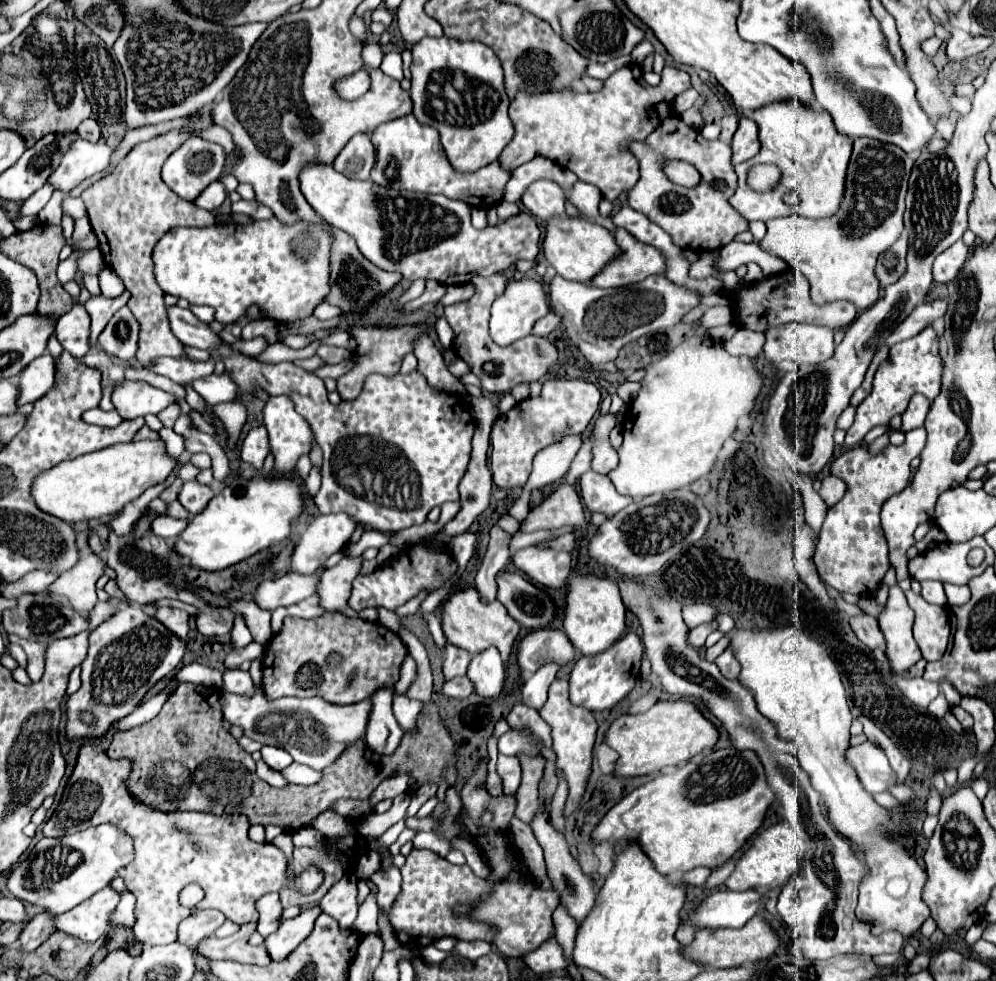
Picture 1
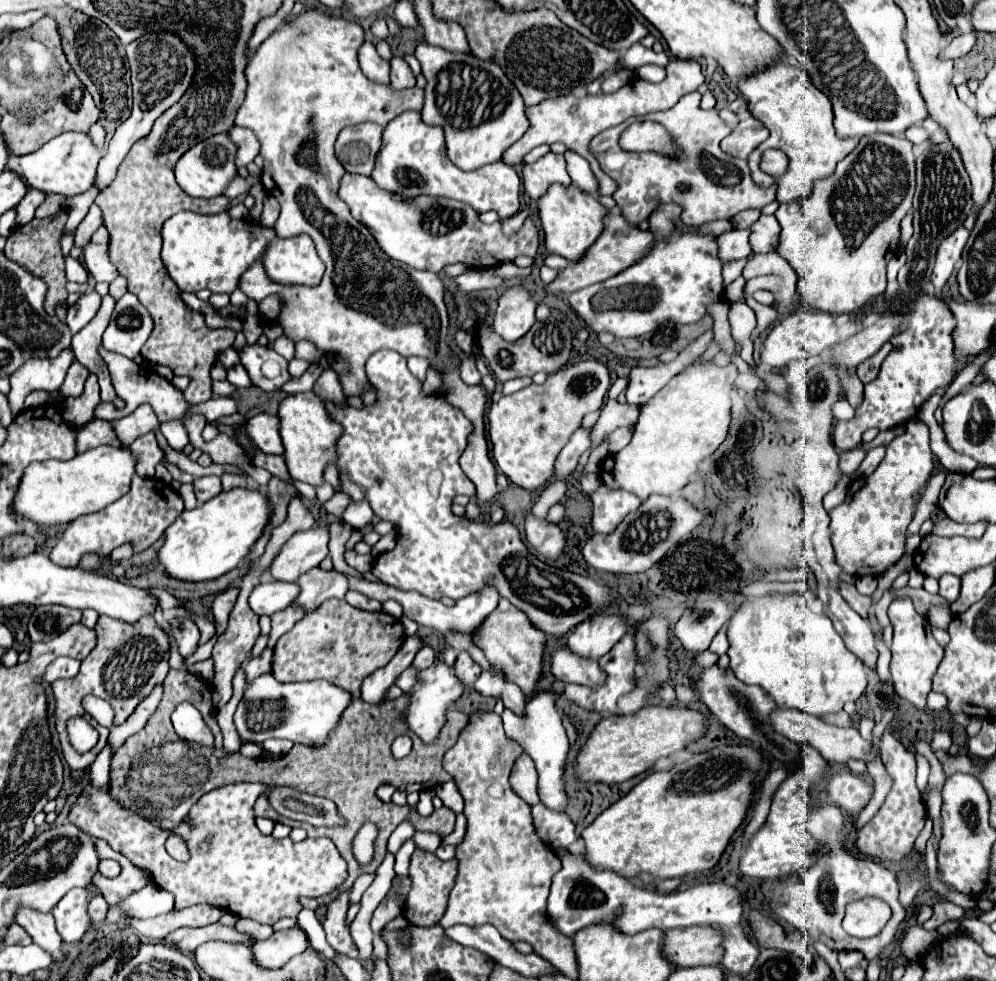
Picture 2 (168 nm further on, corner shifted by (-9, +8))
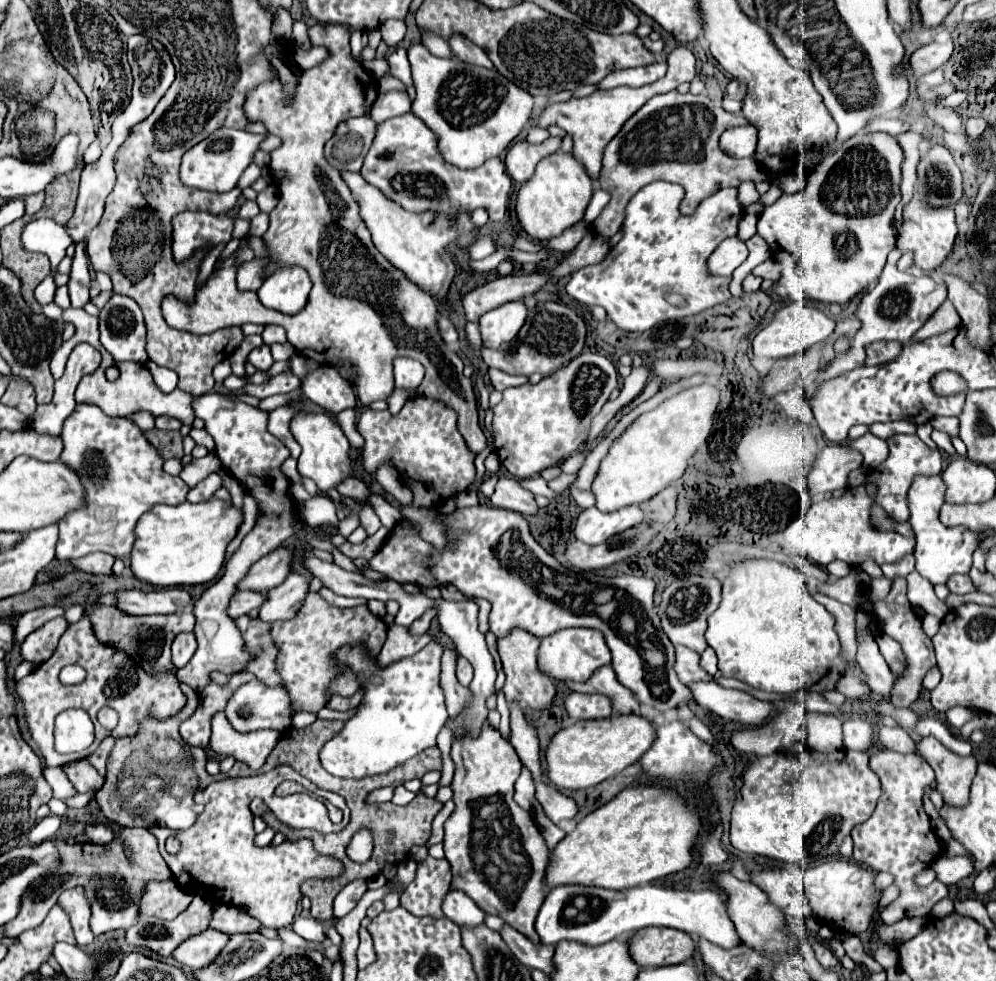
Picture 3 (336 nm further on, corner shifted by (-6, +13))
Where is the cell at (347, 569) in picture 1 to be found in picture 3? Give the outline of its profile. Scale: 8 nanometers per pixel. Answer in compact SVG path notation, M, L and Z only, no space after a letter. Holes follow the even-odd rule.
M290 574L280 586L266 590L266 600L258 608L258 618L264 622L290 620L298 612L300 604L306 598L308 578L300 574Z

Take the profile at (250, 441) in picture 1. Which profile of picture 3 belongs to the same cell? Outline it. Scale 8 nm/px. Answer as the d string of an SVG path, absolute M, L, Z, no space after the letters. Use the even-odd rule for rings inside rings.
M276 408L270 412L270 418L268 418L268 432L286 444L286 448L292 452L292 458L298 458L298 454L300 454L300 446L294 440L294 436L290 434L290 422L296 414L298 414L298 410L294 410L294 408Z

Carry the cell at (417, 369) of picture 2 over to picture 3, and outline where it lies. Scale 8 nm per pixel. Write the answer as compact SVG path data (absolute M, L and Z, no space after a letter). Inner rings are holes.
M396 358L394 378L396 378L396 388L416 390L424 378L424 366L412 358Z

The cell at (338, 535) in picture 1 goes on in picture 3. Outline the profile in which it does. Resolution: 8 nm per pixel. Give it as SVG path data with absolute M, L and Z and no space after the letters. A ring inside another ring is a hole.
M276 548L248 570L248 574L238 582L238 590L264 592L278 586L290 574L290 564L292 548Z

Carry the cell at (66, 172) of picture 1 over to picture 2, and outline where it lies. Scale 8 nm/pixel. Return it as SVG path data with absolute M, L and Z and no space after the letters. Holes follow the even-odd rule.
M61 133L59 137L53 137L35 153L23 157L11 157L7 169L25 177L31 189L41 189L47 193L59 193L71 197L77 193L85 193L93 185L97 163L101 161L103 155L105 151L97 149L87 133Z

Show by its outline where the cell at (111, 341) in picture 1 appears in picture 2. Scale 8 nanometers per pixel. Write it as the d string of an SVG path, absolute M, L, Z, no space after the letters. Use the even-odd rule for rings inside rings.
M125 293L113 311L111 323L103 333L103 347L135 359L153 331L153 317L139 303L137 297Z

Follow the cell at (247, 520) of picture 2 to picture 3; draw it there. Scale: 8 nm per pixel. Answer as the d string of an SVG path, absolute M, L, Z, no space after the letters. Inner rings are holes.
M208 500L202 504L156 504L148 510L134 528L134 544L130 554L130 570L136 580L154 588L204 584L218 576L224 564L224 550L236 536L242 524L242 510L230 502Z

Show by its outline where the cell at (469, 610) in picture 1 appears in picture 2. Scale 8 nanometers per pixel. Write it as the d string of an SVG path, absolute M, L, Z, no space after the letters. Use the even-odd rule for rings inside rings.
M499 599L499 605L493 613L487 615L485 623L477 627L477 639L475 645L485 653L489 663L499 667L507 679L519 689L531 697L535 691L535 683L541 675L541 657L543 657L543 645L545 645L545 633L533 627L529 617L513 607L507 599Z

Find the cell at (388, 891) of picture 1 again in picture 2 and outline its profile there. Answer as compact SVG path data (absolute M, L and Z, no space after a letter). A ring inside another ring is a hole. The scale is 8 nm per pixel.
M395 879L395 885L393 885L393 891L381 901L381 905L375 909L373 913L373 919L371 919L371 929L373 933L381 933L383 927L393 921L397 915L401 915L401 899L397 895L397 879Z

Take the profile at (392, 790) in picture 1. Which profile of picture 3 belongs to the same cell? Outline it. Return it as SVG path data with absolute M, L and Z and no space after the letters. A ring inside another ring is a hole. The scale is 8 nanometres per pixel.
M378 788L366 796L366 802L368 804L382 804L382 802L390 802L392 796L394 796L394 788Z

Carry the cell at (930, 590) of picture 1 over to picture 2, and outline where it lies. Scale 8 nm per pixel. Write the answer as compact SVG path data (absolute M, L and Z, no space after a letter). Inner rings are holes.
M943 575L939 579L939 595L943 599L947 599L949 603L953 603L957 597L959 597L959 577L955 575Z

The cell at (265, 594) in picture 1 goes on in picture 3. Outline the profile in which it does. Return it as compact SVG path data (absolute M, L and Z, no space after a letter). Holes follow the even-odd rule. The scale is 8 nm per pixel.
M246 590L246 592L236 592L234 598L230 598L230 606L228 606L228 616L232 620L236 620L238 616L244 616L248 614L250 610L258 608L264 600L264 594L262 592L252 592L252 590Z

